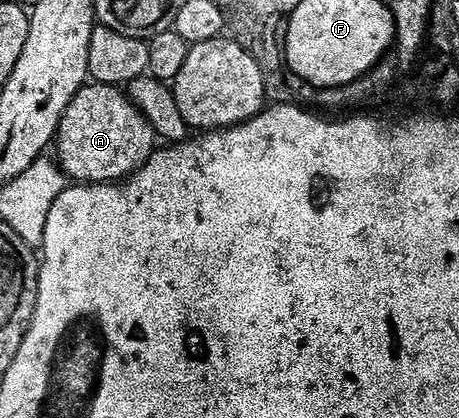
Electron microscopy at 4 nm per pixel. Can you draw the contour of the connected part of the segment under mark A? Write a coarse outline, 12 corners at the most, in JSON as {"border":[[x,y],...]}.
{"border":[[112,85],[71,100],[65,176],[100,185],[151,152],[144,112]]}

